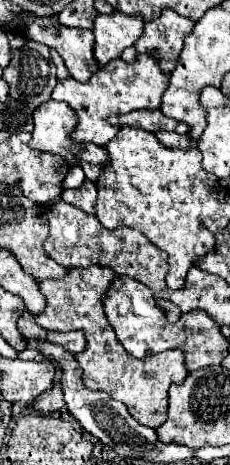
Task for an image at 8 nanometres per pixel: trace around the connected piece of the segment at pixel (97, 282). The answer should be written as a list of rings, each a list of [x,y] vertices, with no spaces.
[[[98,265],[70,269],[66,279],[40,279],[38,283],[42,285],[42,293],[46,297],[46,311],[36,315],[36,319],[38,325],[48,331],[84,331],[86,349],[74,355],[84,371],[84,385],[92,391],[106,391],[112,399],[122,401],[138,423],[156,429],[166,421],[168,387],[172,383],[182,383],[188,375],[184,367],[184,355],[178,349],[168,349],[144,359],[136,359],[126,353],[104,315],[104,295],[114,279],[118,279],[114,271]]]

